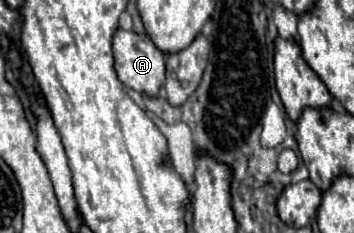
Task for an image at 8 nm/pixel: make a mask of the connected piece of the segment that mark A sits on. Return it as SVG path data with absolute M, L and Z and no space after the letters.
M117 29L111 45L119 81L151 97L159 95L165 77L165 57L153 41L135 31Z

